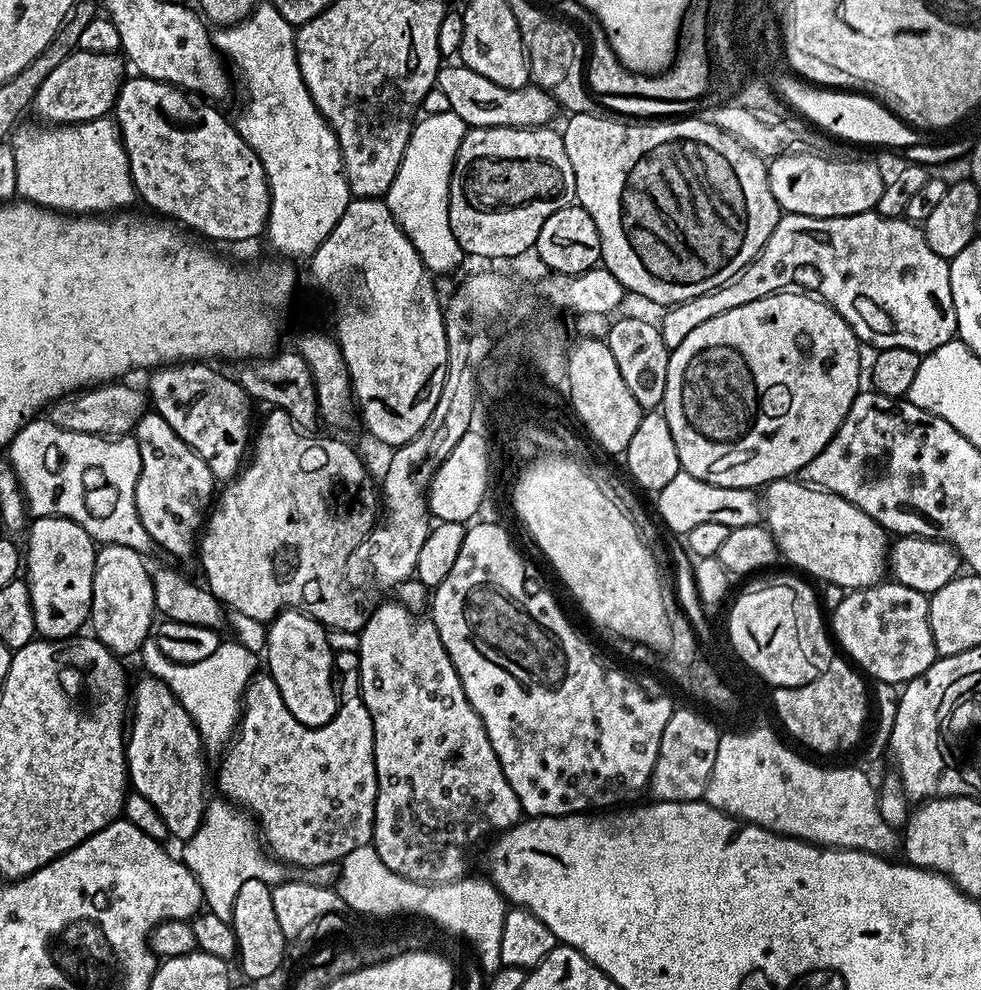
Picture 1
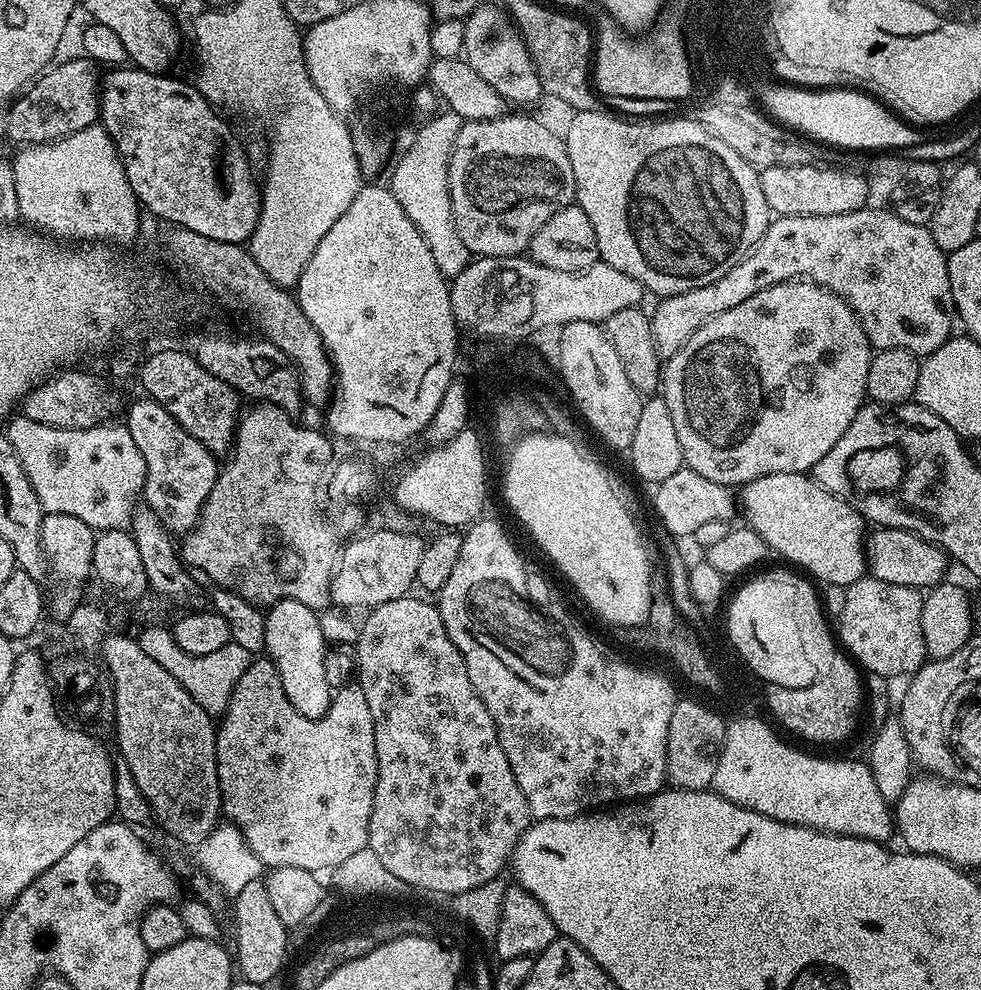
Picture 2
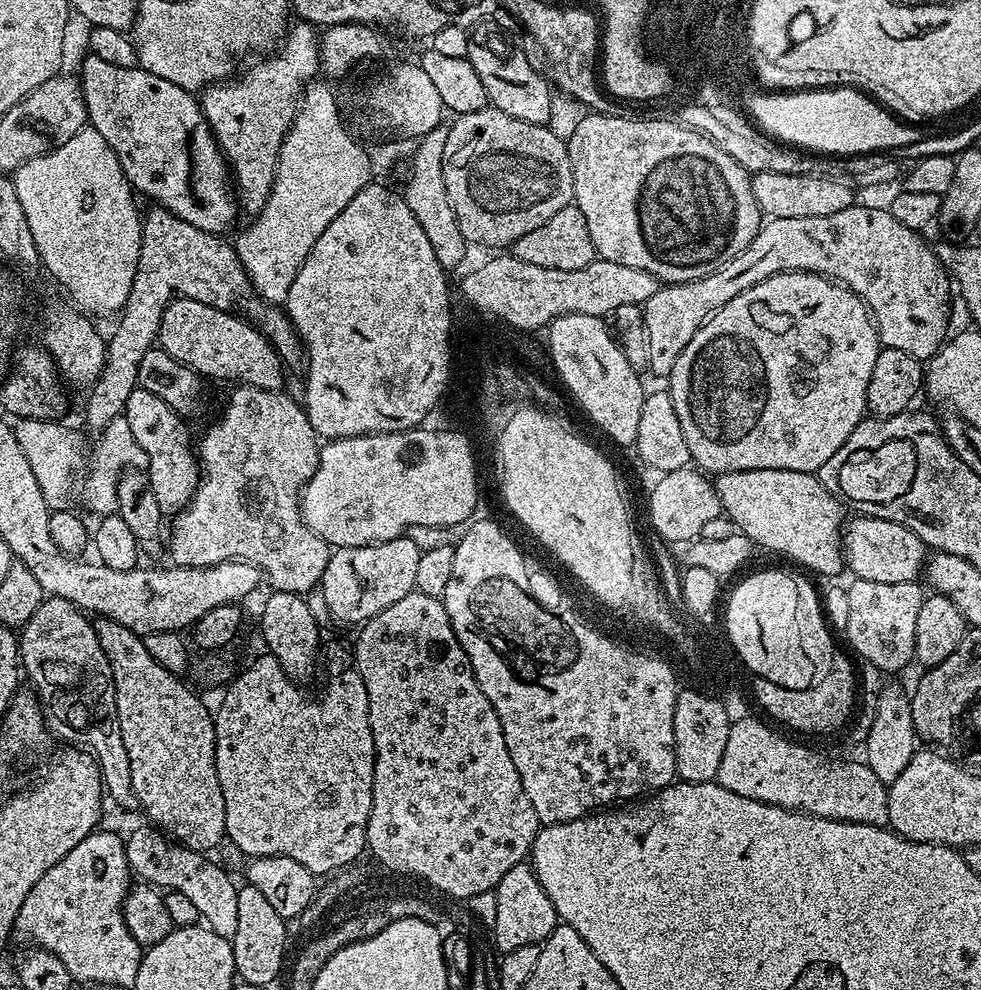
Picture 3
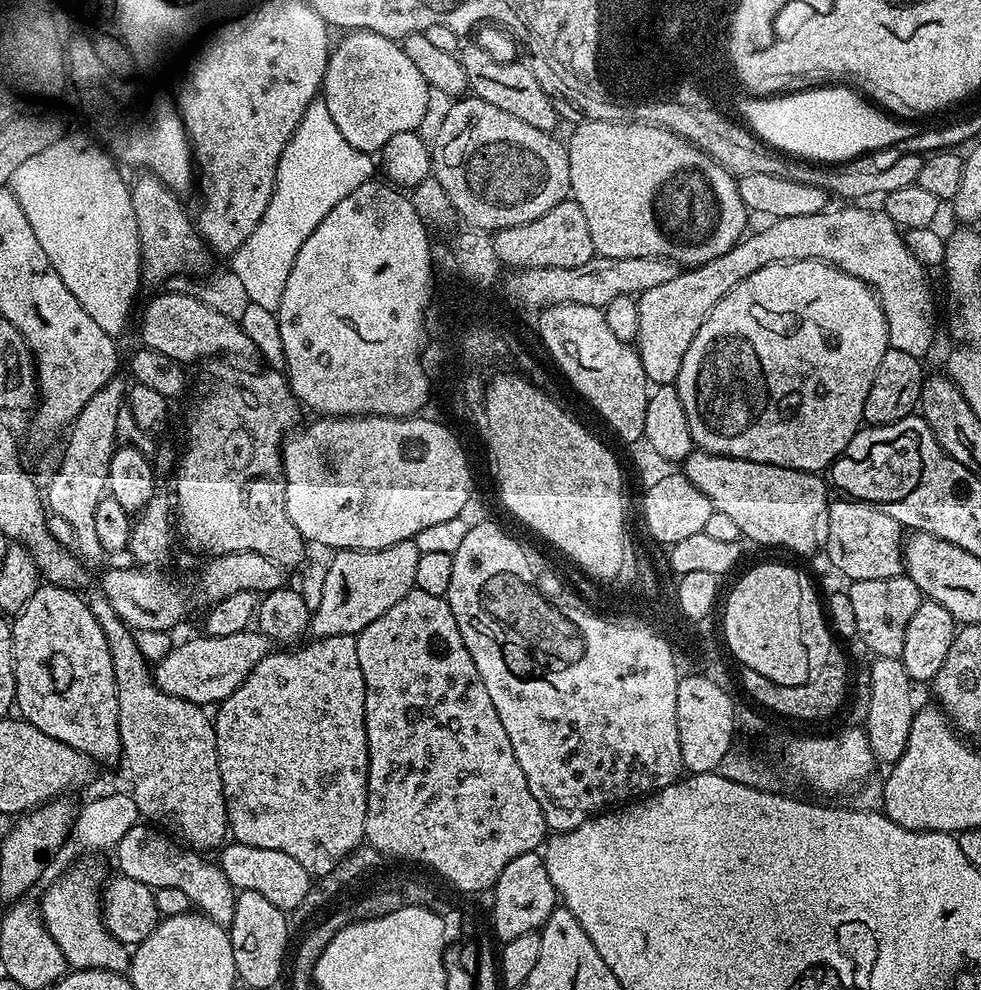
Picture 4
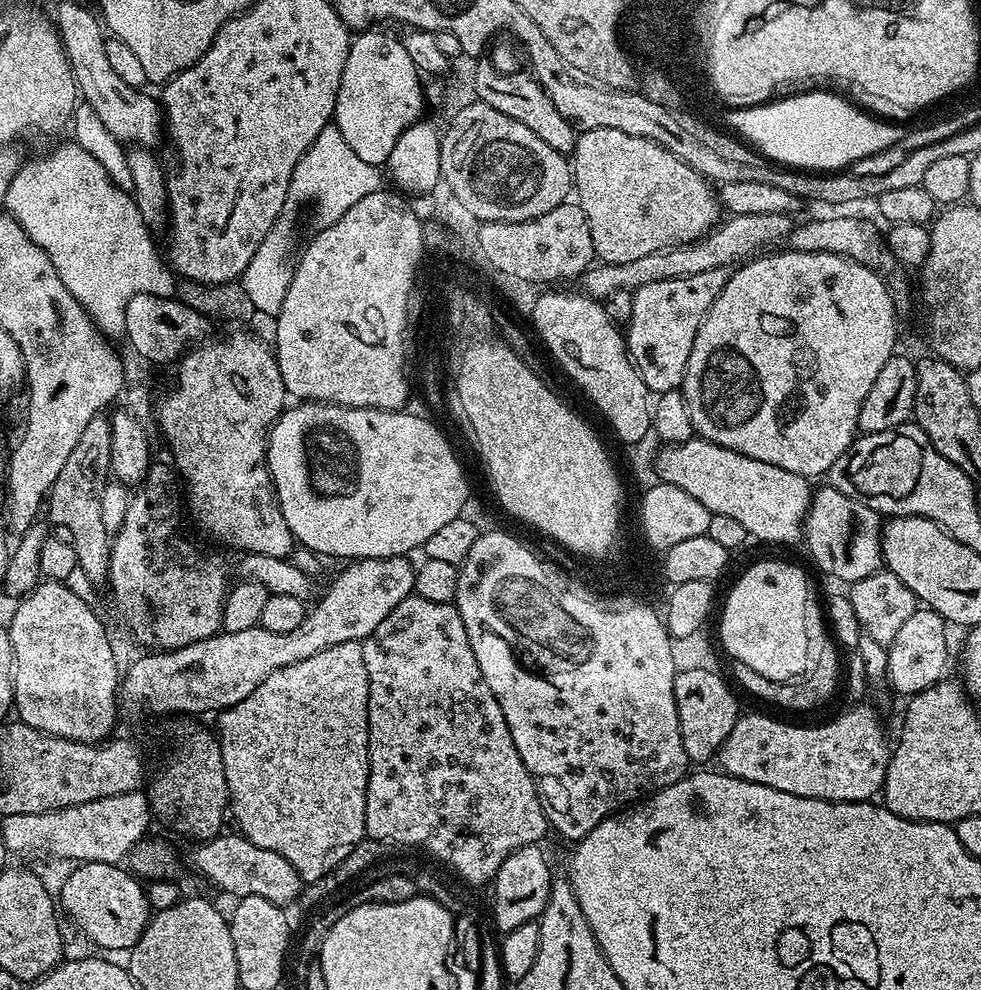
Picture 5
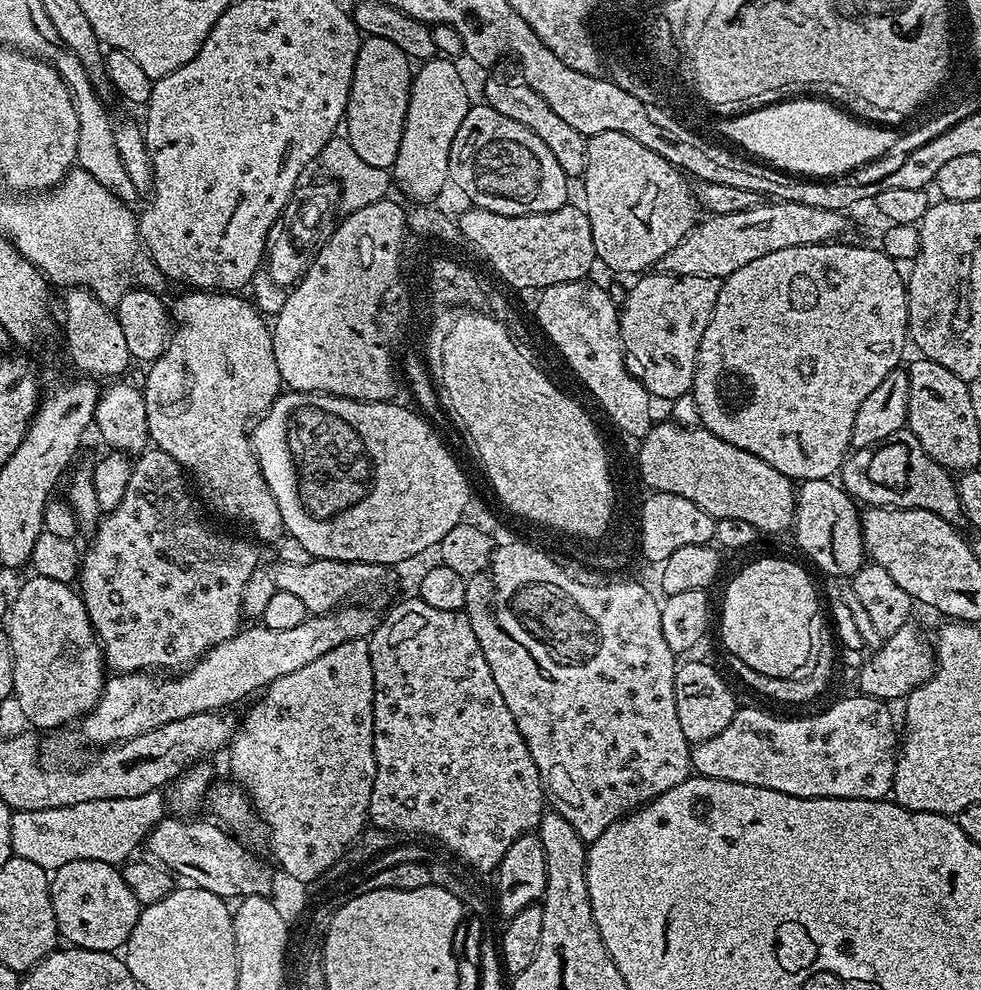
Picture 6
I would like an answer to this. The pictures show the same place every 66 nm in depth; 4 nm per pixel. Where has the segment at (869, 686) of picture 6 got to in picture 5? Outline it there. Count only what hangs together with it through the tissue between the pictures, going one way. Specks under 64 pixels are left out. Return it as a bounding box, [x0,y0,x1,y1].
[886,606,949,698]

